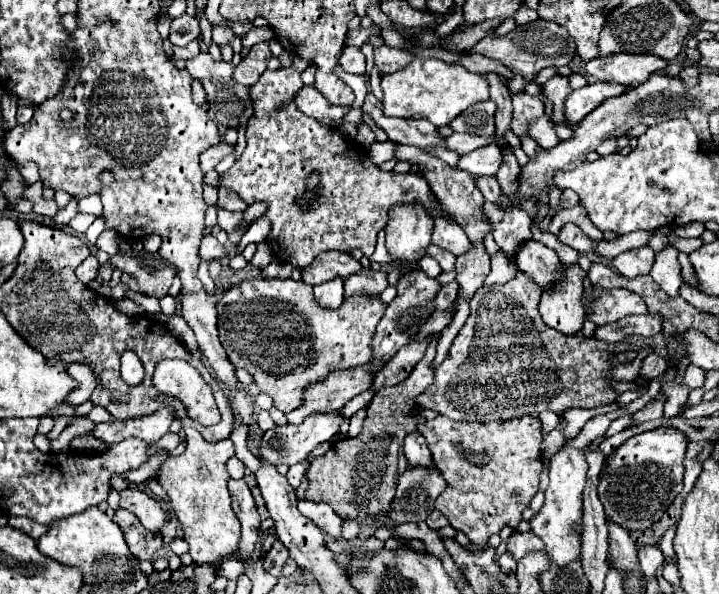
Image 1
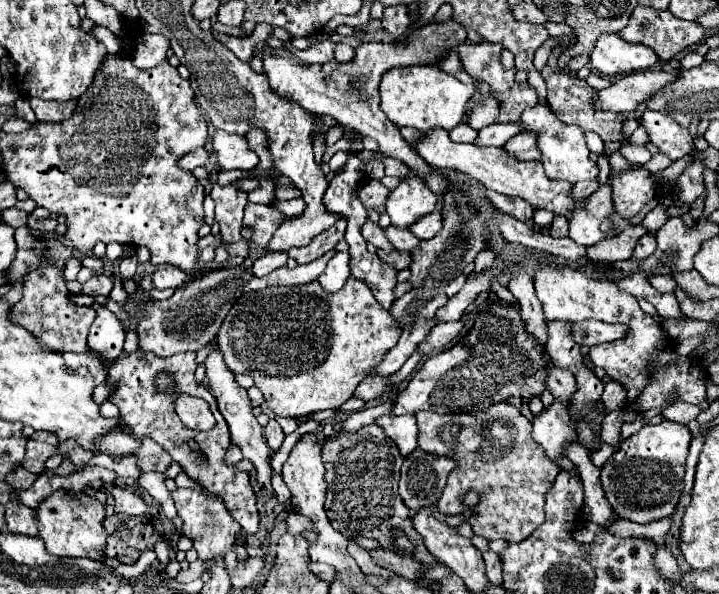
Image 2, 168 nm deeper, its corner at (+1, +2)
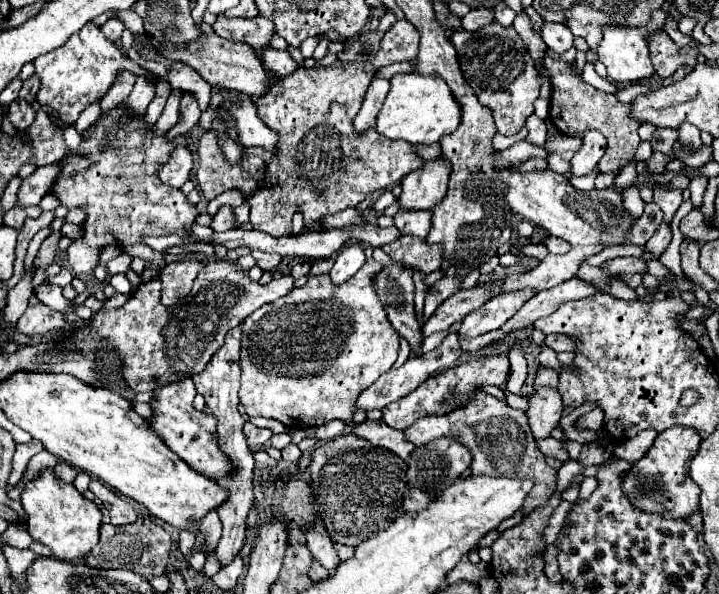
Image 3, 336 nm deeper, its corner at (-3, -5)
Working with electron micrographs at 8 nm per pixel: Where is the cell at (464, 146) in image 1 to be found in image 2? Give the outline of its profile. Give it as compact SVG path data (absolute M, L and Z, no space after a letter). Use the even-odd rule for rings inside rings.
M511 122L511 124L491 124L483 130L479 130L479 138L475 144L479 146L505 146L513 136L525 132L521 122Z

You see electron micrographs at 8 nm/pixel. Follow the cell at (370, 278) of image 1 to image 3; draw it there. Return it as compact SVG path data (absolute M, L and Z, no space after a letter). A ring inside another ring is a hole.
M399 237L397 241L383 245L383 251L397 263L409 265L415 271L431 273L441 265L441 247L429 247L419 237Z

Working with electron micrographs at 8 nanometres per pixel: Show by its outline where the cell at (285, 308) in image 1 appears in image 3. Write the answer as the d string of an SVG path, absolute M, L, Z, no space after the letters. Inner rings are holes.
M367 259L367 263L339 287L331 283L329 275L309 277L303 287L295 287L285 297L269 305L265 303L243 319L239 399L249 417L271 417L285 423L287 429L319 427L331 419L351 421L359 393L393 367L399 351L397 331L389 325L385 309L371 285L371 277L379 269L379 263Z

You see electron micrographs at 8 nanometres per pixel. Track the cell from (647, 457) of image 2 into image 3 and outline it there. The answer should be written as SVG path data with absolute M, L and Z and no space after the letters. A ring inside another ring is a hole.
M669 427L659 433L647 453L633 461L629 475L621 479L621 489L633 507L645 513L665 515L669 519L687 519L691 513L695 513L699 509L699 487L689 477L687 463L695 457L699 443L699 433L689 427Z

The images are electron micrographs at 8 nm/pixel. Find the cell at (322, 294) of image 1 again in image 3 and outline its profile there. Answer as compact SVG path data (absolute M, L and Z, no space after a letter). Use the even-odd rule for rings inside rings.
M349 245L349 247L345 247L345 249L337 255L335 265L333 265L329 277L333 279L333 285L341 285L341 283L345 283L347 279L351 279L363 265L365 265L363 249L361 249L359 245Z

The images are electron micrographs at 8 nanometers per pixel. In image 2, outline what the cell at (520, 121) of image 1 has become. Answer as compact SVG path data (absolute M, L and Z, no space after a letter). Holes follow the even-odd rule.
M471 40L461 42L461 46L457 46L457 52L461 56L463 68L467 70L469 76L483 80L485 84L489 84L489 92L495 100L499 100L499 114L497 114L497 122L517 122L521 118L521 112L525 108L529 108L531 104L537 104L537 94L535 88L531 88L529 84L519 84L515 80L517 70L505 70L501 64L501 52L503 46L501 44L493 44L493 42L479 42L479 44L471 44Z

